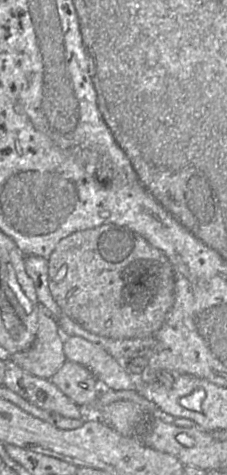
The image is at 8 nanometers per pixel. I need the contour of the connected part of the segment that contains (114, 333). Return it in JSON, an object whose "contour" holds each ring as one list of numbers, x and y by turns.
{"contour":[[112,223,62,238,48,258,48,284,64,314,89,332,113,339,152,336,174,303,174,272,167,257,137,232]]}

